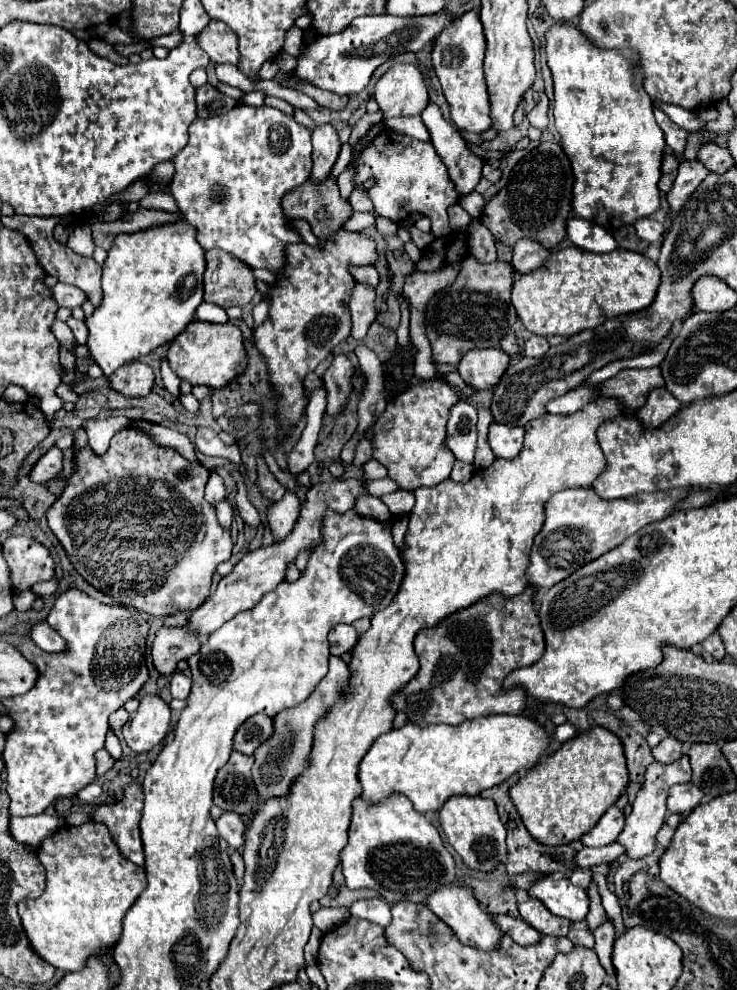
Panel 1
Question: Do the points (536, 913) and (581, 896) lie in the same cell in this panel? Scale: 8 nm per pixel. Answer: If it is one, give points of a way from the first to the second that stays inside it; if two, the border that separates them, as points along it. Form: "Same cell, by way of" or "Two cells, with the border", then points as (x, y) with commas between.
Two cells, with the border (529, 897), (534, 897), (534, 900), (541, 901), (554, 916), (559, 916), (572, 922)

